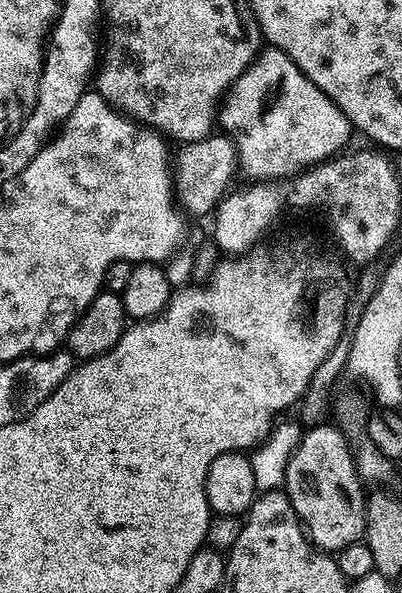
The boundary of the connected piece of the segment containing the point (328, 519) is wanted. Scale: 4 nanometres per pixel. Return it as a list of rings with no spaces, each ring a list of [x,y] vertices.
[[[326,422],[317,427],[310,427],[302,435],[299,446],[287,466],[283,490],[289,495],[291,506],[314,548],[326,553],[335,554],[343,546],[351,546],[365,534],[365,502],[363,481],[357,474],[357,462],[353,458],[350,441],[344,432],[332,423]]]

